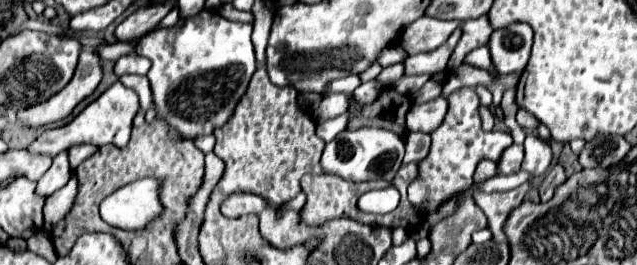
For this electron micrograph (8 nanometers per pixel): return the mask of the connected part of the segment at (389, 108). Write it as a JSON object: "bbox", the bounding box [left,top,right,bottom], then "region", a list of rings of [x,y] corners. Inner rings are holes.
{"bbox":[347,88,411,138],"region":[[[385,88],[383,94],[379,94],[377,100],[371,104],[359,104],[355,96],[349,94],[347,130],[377,126],[395,132],[399,138],[405,138],[405,134],[409,132],[405,126],[405,116],[409,106],[411,106],[411,96],[395,92],[391,88]]]}

